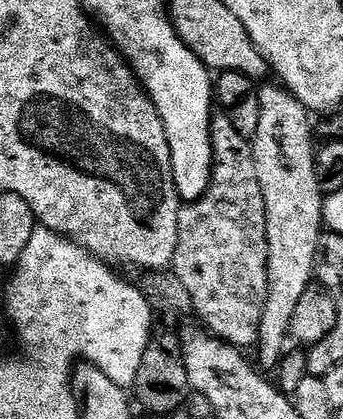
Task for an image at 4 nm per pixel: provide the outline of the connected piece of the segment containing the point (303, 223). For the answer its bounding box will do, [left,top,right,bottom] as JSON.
[252,84,324,367]

